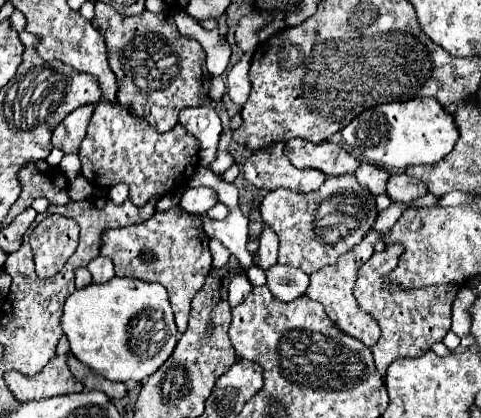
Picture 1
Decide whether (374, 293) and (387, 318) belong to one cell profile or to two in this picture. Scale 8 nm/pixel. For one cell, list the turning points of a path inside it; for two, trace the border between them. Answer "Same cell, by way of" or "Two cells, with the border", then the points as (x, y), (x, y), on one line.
Same cell, by way of (378, 308)

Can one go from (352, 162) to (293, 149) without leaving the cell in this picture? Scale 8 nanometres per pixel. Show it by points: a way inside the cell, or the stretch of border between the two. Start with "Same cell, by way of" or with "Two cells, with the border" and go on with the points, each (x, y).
Same cell, by way of (331, 170), (327, 156), (305, 157)

